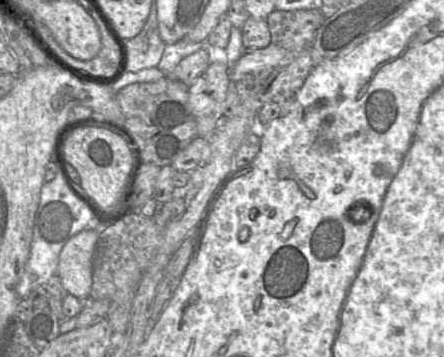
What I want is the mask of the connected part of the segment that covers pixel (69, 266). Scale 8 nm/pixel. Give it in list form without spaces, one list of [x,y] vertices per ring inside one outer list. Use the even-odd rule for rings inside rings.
[[[84,229],[64,244],[56,275],[68,294],[77,298],[90,294],[98,239],[99,232],[96,229]]]

